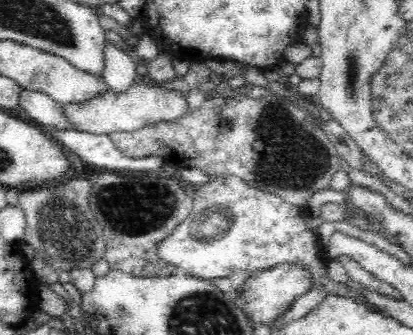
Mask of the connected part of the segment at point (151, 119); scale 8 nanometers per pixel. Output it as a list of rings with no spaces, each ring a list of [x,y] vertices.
[[[137,79],[128,87],[127,91],[109,90],[90,101],[83,102],[82,105],[62,105],[68,123],[74,130],[92,133],[95,135],[115,132],[130,132],[140,130],[150,124],[160,124],[160,122],[172,122],[188,113],[188,102],[184,93],[176,90],[168,90],[159,85],[151,85],[151,81]]]

